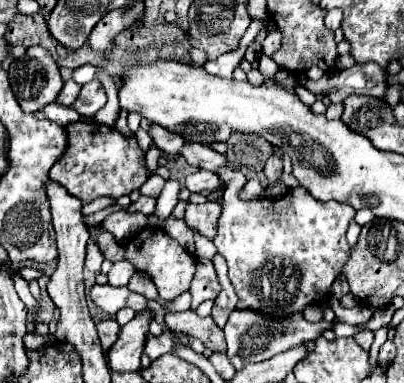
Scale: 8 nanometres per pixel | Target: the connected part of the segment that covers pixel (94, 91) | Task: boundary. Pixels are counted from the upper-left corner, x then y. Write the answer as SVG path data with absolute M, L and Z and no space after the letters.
M93 80L81 88L77 100L73 102L73 108L81 116L93 116L97 110L105 106L105 102L107 102L107 96L105 96L103 86L97 80Z

